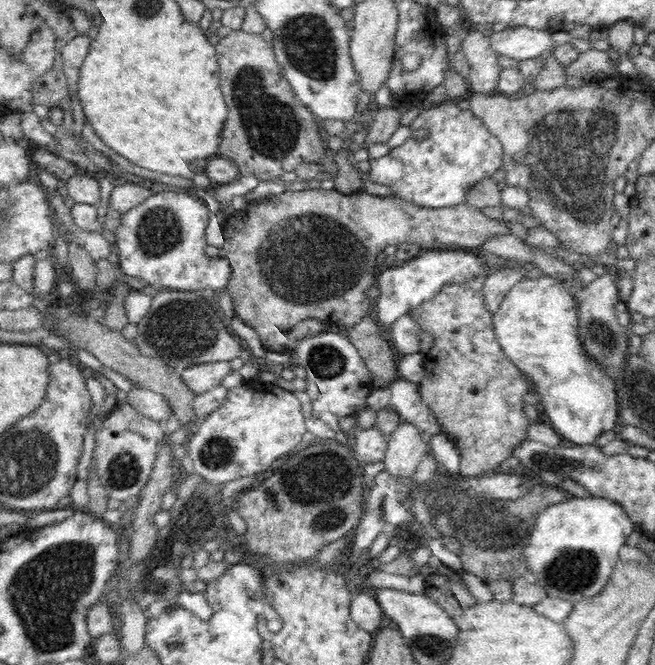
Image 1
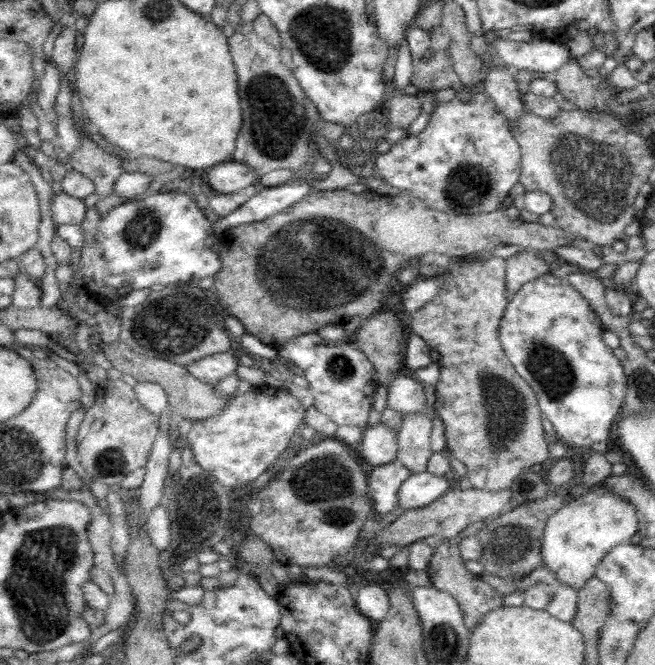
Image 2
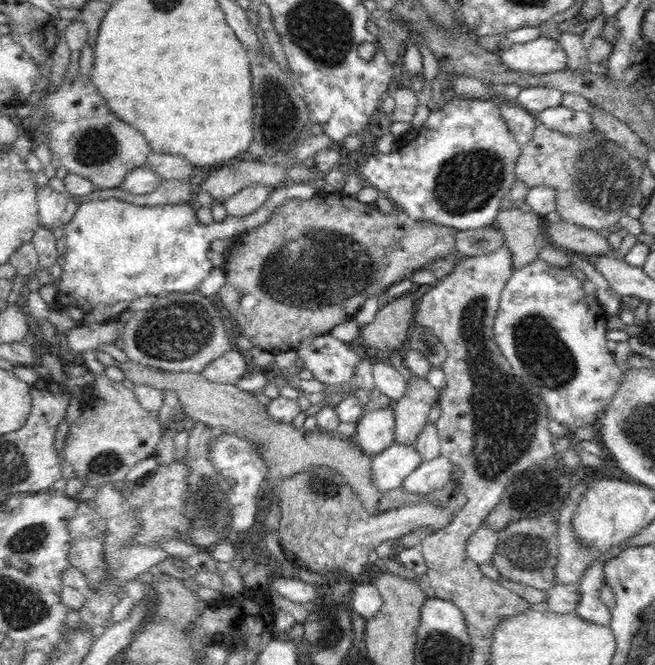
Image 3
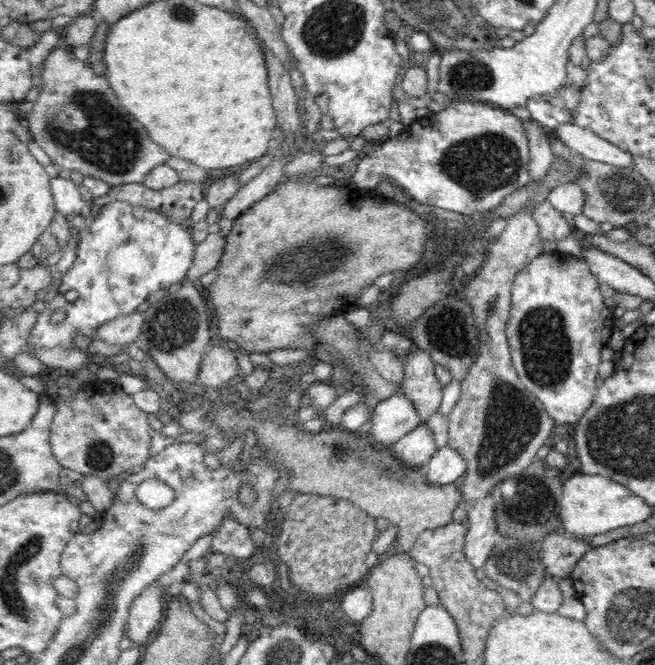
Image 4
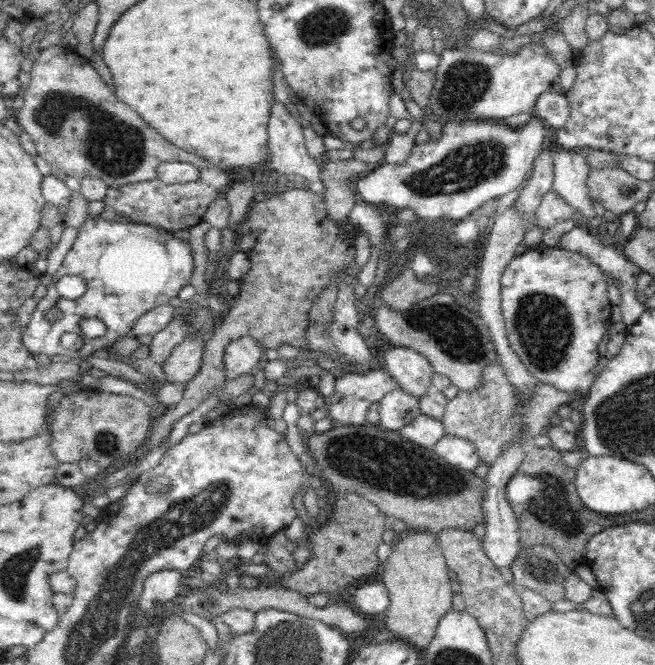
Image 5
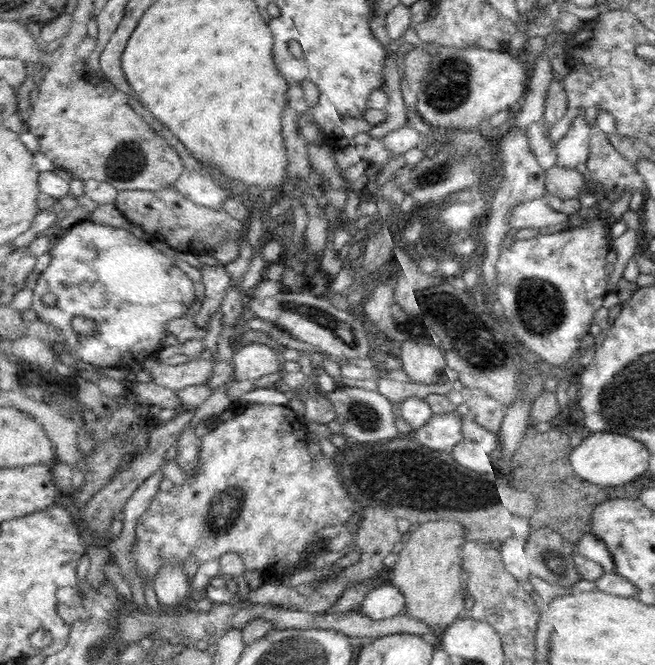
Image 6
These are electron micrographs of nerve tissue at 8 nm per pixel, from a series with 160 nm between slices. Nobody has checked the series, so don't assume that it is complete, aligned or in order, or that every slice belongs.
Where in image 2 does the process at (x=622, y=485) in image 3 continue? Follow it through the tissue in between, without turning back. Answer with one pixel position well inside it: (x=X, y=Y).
(x=590, y=526)

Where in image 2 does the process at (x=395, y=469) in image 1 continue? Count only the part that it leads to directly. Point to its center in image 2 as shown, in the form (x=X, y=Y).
(x=415, y=450)

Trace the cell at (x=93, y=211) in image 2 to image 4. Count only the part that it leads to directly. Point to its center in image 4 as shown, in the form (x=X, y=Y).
(x=125, y=254)

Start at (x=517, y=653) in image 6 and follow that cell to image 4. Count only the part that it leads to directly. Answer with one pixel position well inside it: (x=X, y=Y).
(x=476, y=608)

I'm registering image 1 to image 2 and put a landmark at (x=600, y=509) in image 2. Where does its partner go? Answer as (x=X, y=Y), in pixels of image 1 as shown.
(x=602, y=503)

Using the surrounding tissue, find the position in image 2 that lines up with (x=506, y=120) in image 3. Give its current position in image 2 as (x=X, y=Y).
(x=509, y=117)

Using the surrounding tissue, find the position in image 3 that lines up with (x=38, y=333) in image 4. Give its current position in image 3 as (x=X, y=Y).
(x=30, y=342)

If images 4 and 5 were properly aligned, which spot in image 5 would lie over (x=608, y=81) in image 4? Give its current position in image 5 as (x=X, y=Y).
(x=605, y=70)

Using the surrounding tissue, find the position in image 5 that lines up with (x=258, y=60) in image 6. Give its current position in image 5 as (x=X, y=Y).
(x=263, y=59)

